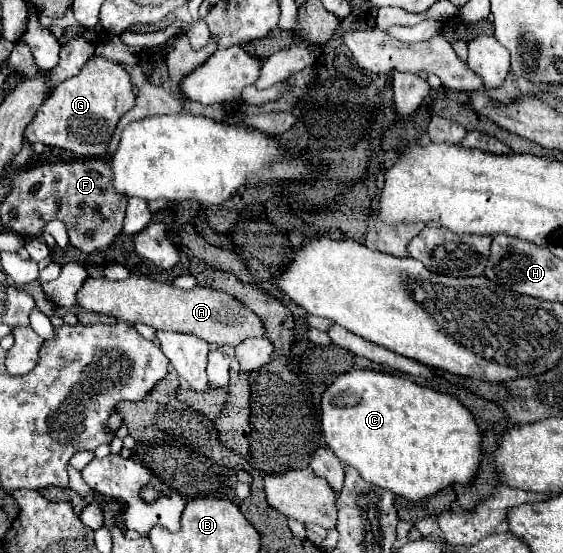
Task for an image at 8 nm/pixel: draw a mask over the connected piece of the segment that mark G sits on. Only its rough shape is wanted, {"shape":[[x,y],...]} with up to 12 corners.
{"shape":[[90,57],[24,137],[104,155],[134,107],[122,65]]}

